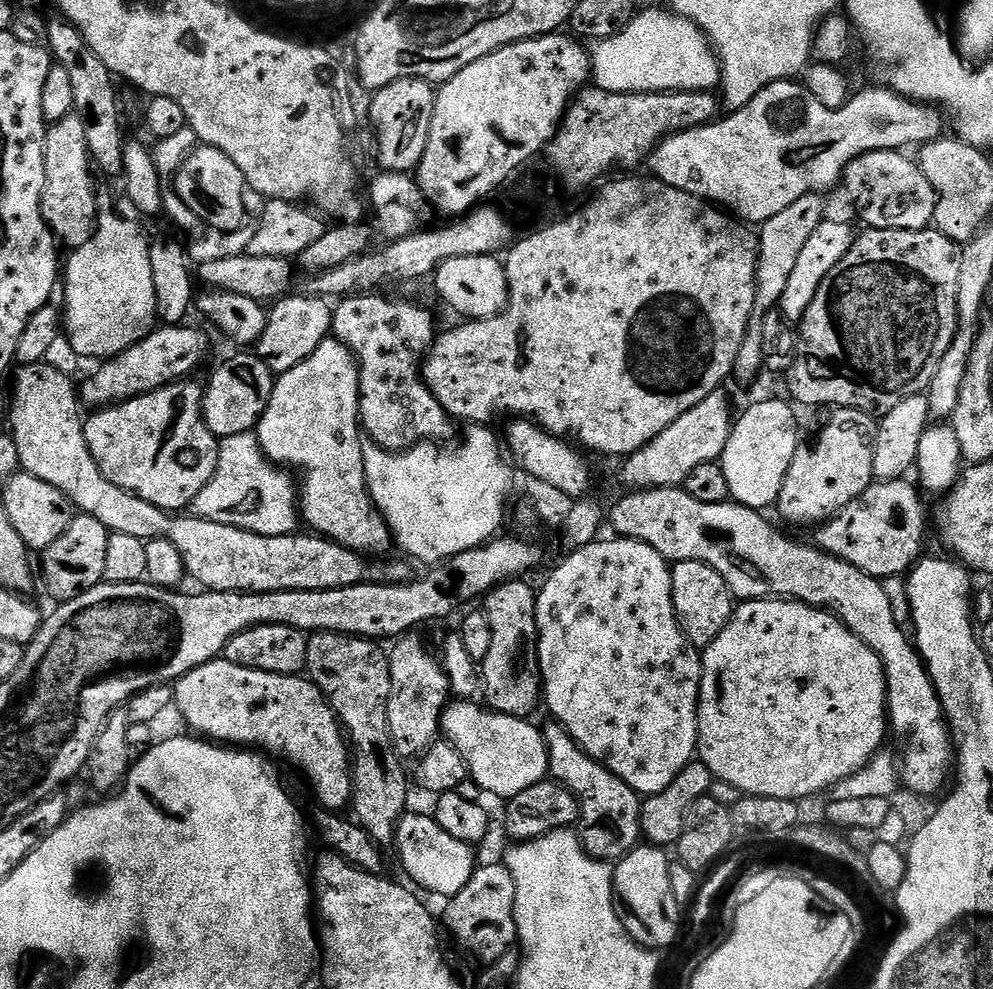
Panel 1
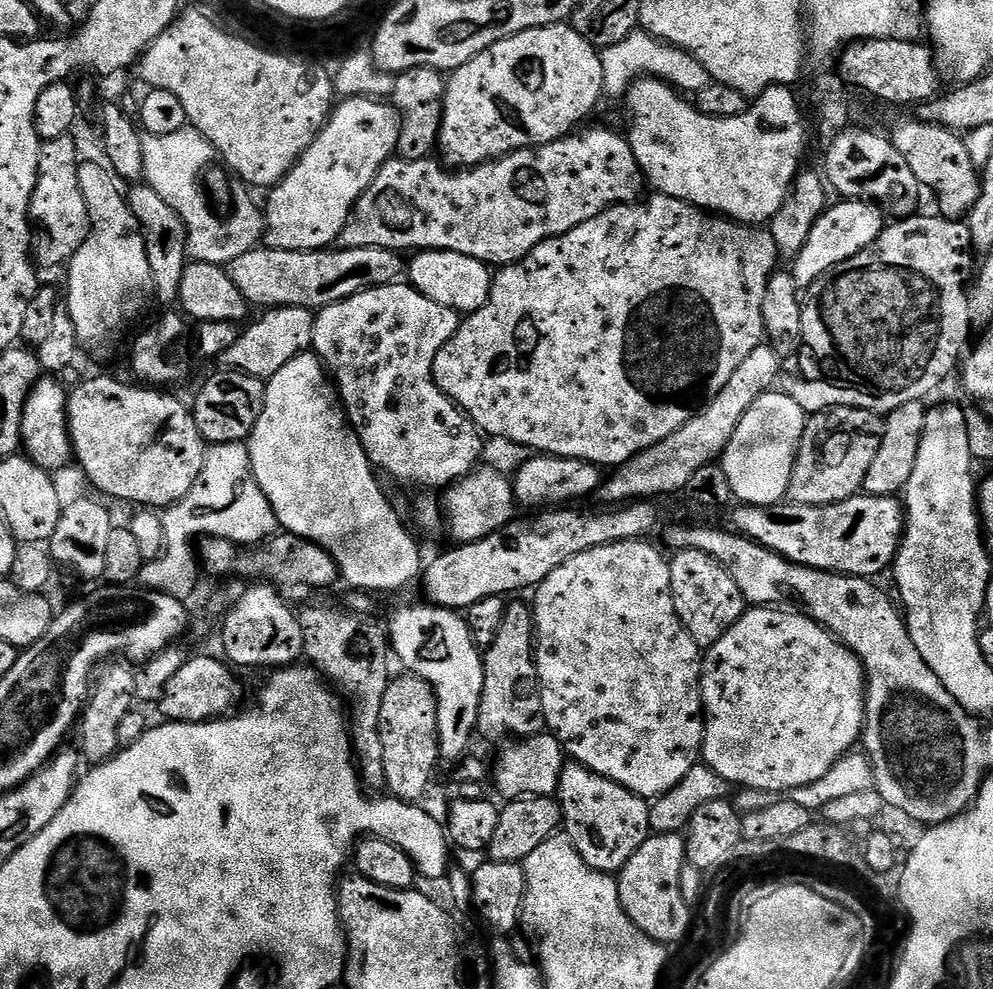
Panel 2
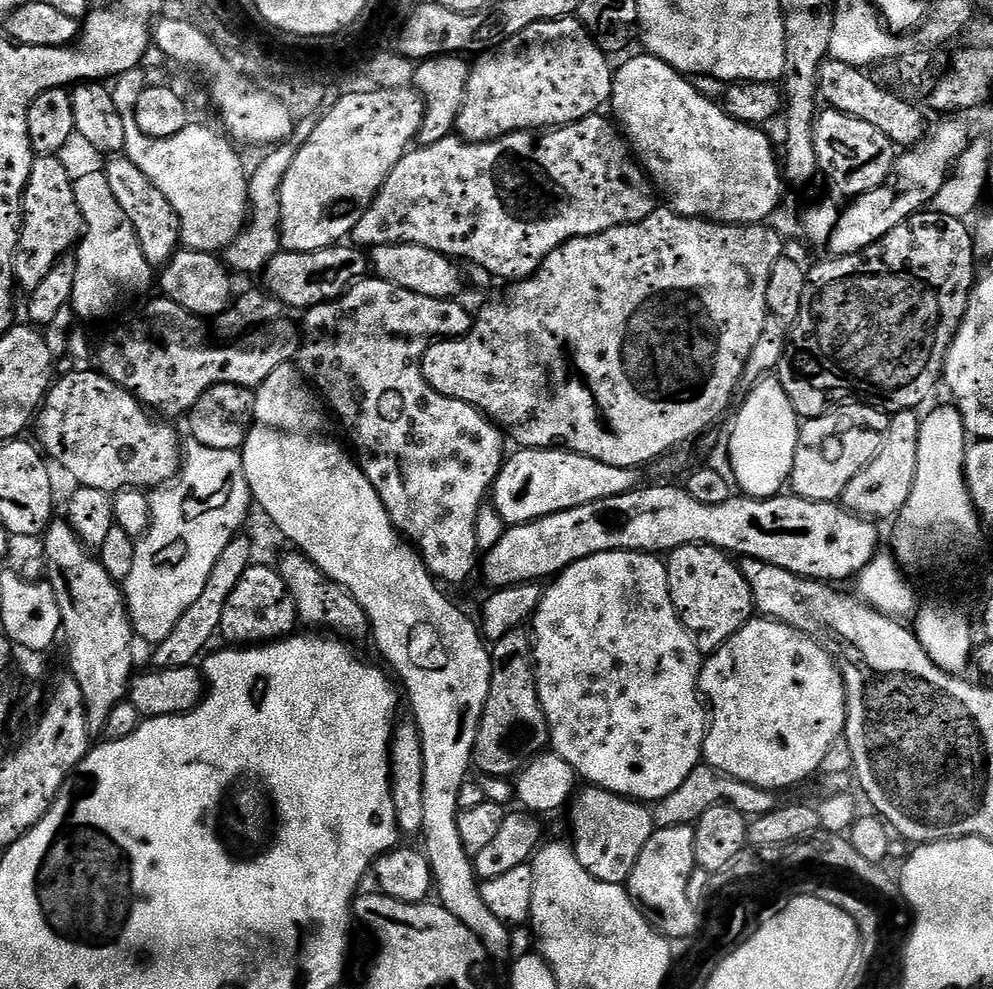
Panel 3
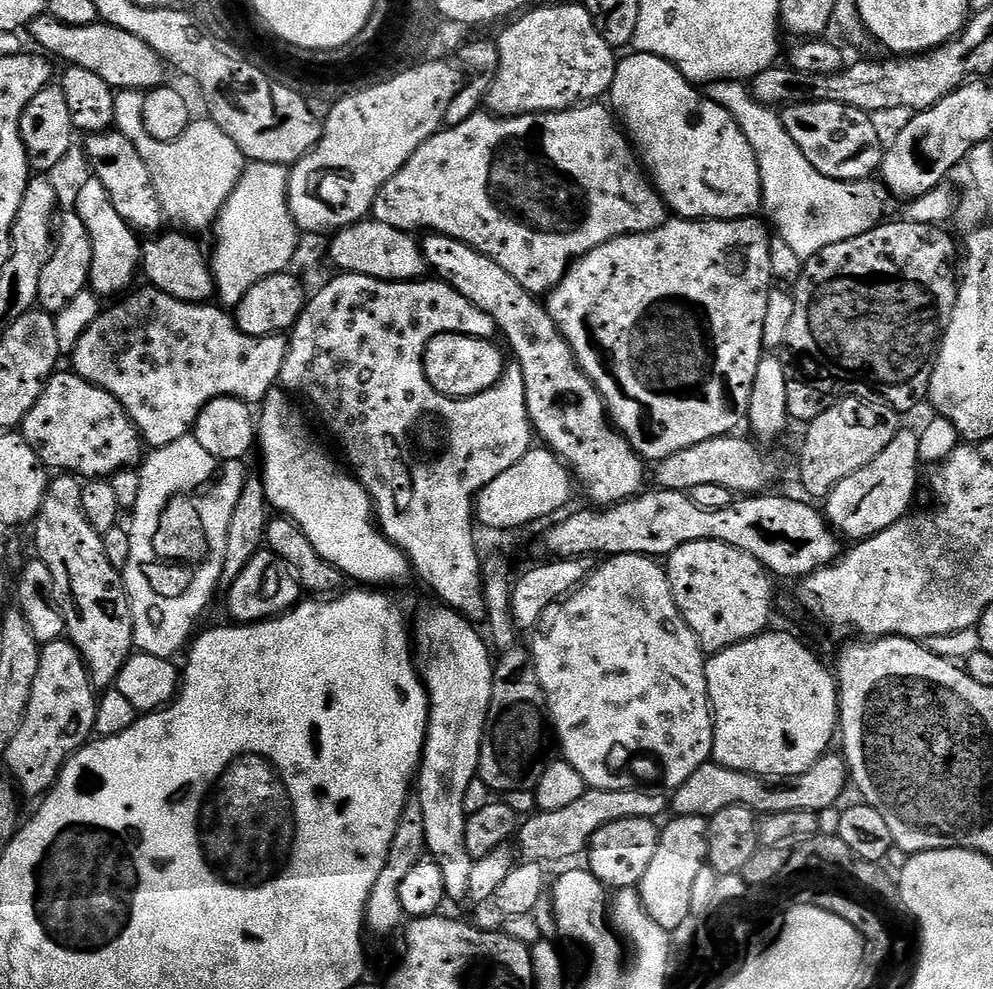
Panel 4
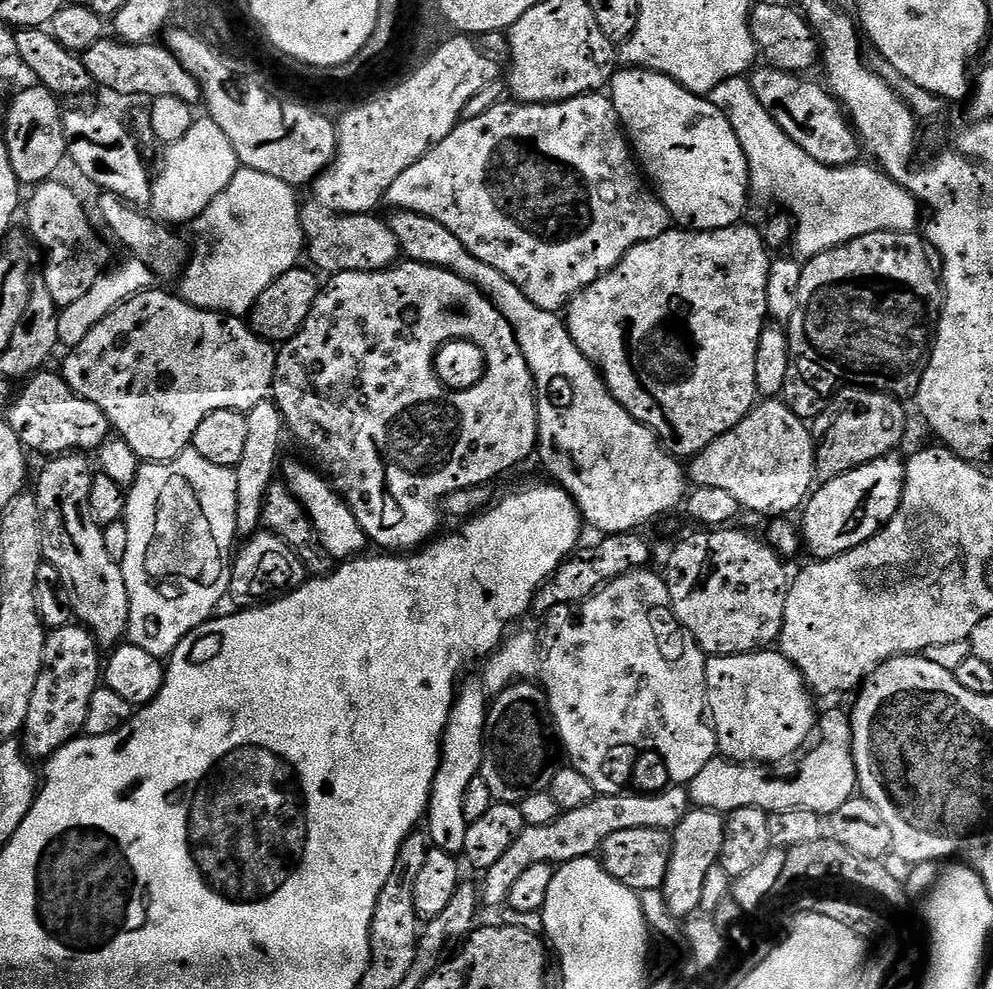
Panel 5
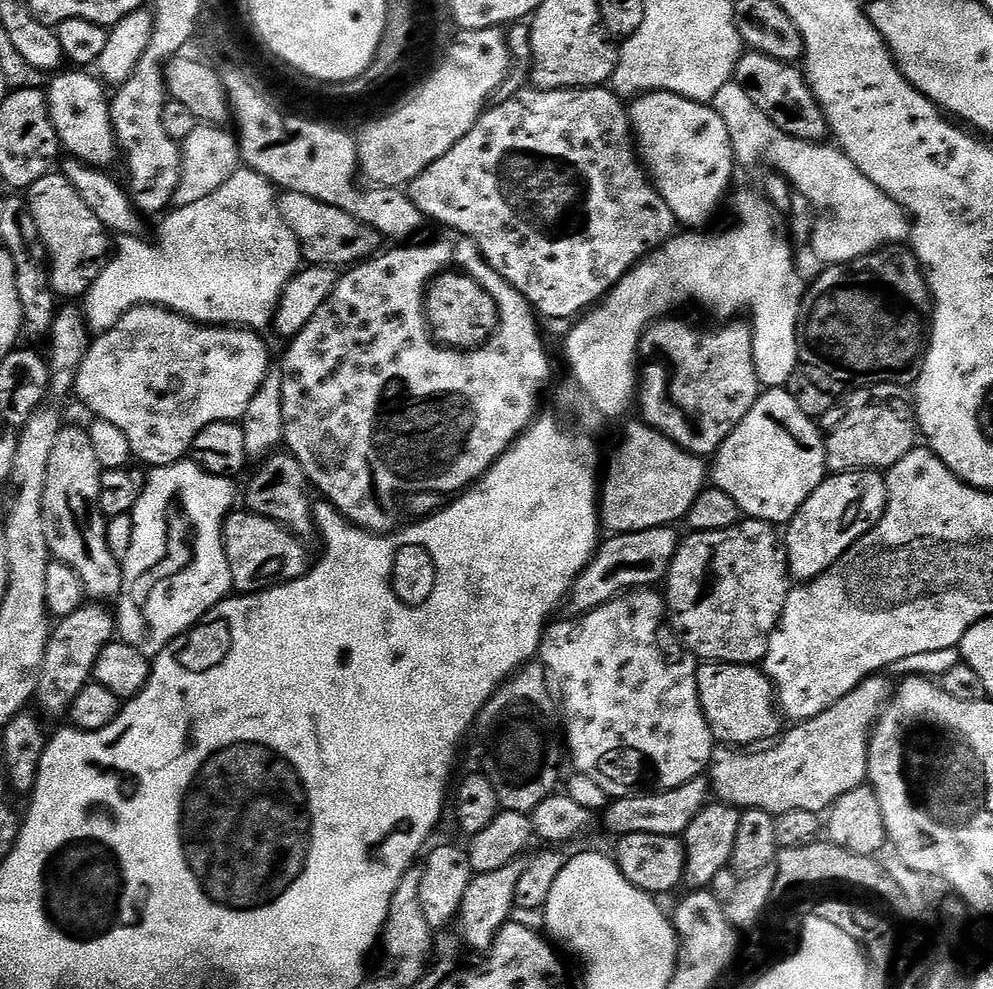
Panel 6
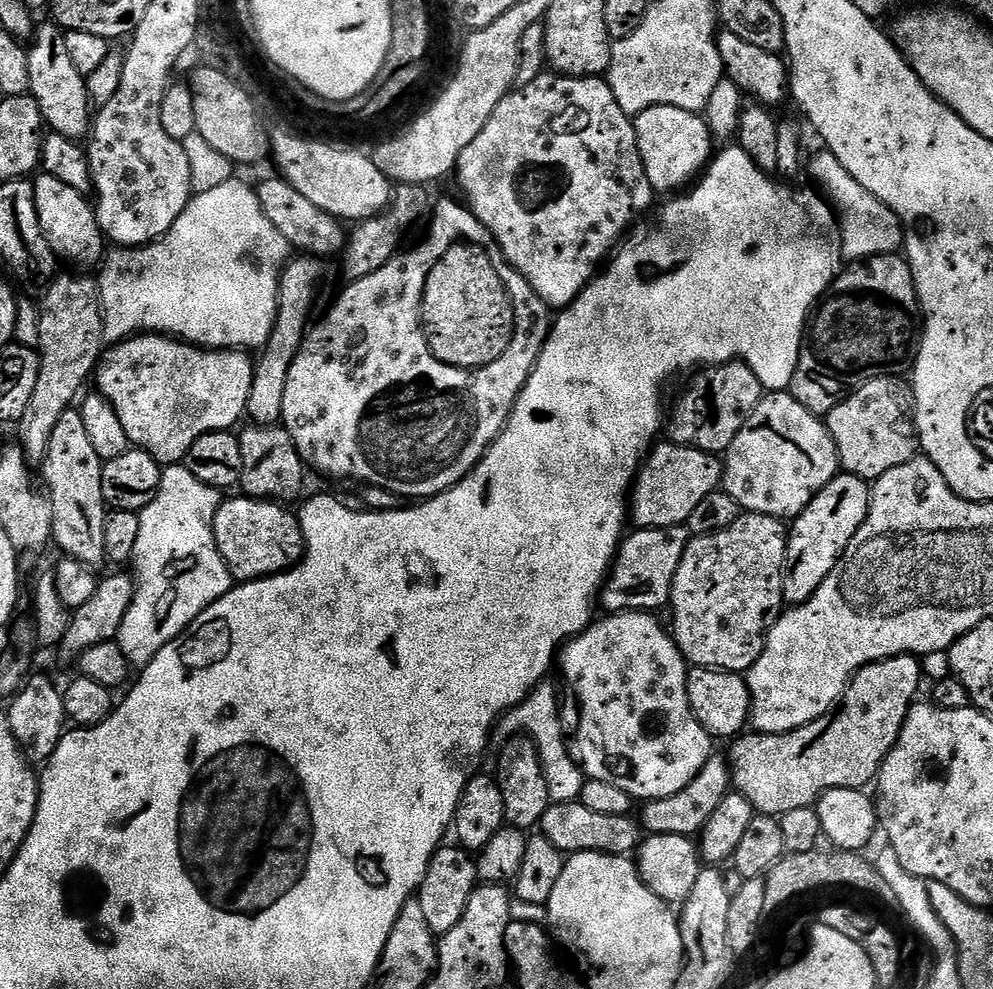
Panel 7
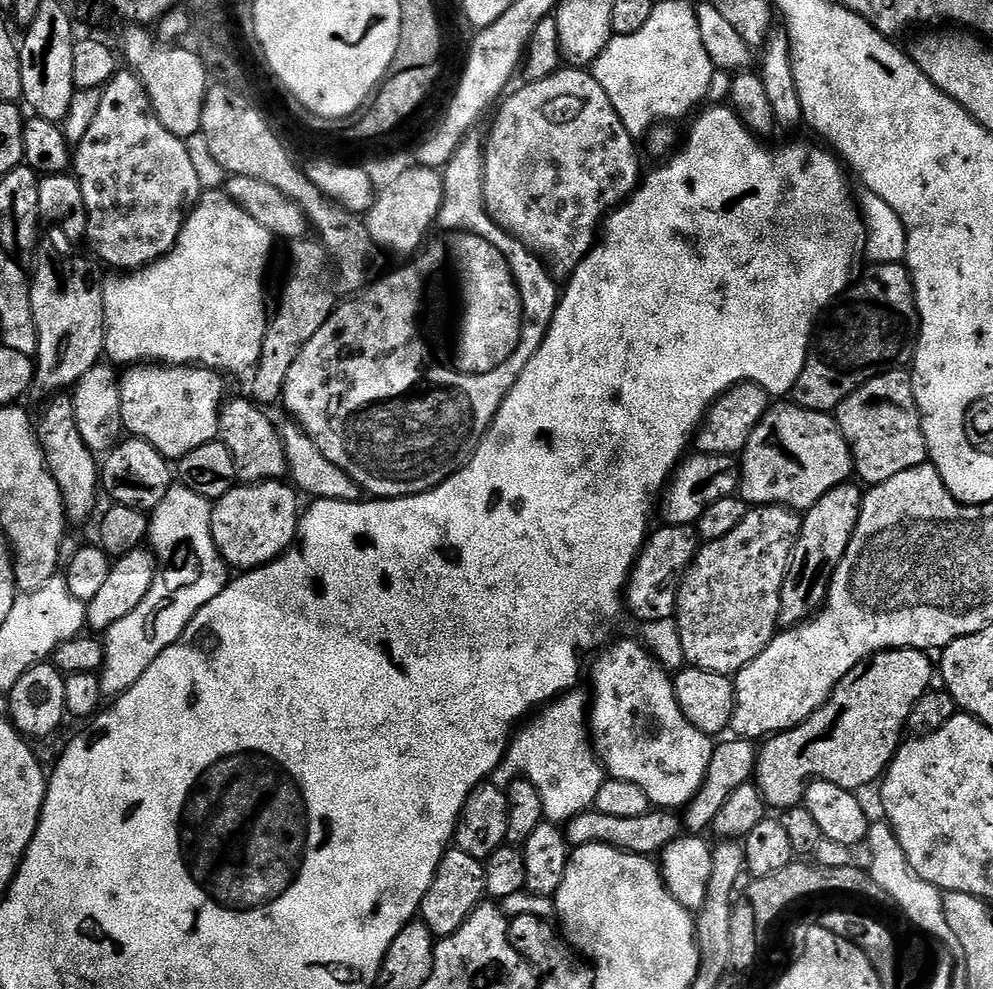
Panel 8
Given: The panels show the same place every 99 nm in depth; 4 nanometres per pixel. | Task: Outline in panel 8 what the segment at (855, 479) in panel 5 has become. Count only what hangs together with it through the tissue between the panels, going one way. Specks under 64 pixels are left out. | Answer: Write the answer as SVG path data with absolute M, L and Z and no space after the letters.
M840 484L803 513L800 535L792 547L792 561L788 563L780 595L780 624L784 628L795 628L797 624L812 619L828 599L828 583L838 562L842 562L846 546L858 526L862 492L854 484Z

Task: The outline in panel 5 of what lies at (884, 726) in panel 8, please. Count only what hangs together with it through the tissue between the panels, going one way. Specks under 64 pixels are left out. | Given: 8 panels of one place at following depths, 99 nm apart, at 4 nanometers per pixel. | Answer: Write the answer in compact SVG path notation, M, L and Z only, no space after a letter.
M840 708L830 709L825 716L823 713L818 720L818 732L824 737L816 745L813 743L795 762L745 764L727 758L706 762L706 766L702 766L702 770L694 774L691 784L687 785L689 798L695 807L709 808L711 812L721 814L754 806L766 813L814 810L814 814L831 818L858 792L849 713Z

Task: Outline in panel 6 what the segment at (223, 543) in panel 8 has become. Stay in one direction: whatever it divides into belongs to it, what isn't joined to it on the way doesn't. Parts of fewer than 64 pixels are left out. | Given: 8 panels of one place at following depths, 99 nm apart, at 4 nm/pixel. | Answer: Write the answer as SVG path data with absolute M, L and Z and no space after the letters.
M251 510L243 511L233 511L224 521L224 549L230 562L232 586L237 593L265 592L268 588L294 582L308 573L308 552L293 533L270 518L262 518Z

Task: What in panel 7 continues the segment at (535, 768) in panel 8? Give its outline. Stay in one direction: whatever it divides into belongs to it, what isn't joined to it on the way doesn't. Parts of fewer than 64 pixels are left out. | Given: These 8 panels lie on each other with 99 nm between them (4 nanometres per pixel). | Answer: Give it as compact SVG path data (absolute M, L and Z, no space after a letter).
M545 678L517 708L505 712L498 728L499 731L512 732L508 734L523 734L534 742L540 755L542 770L546 774L548 799L552 804L570 804L579 801L586 777L573 749L571 752L567 742L564 741L564 724L560 721L560 696L556 693L555 686L551 684L551 679Z

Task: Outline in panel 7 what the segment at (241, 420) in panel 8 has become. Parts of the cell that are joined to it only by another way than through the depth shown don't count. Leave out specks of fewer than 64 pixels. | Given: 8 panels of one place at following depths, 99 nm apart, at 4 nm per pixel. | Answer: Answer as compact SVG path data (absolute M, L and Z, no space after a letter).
M248 426L245 432L239 433L239 437L242 450L242 478L238 488L243 495L250 496L253 500L273 502L292 502L288 500L296 499L299 501L305 495L306 465L283 426Z

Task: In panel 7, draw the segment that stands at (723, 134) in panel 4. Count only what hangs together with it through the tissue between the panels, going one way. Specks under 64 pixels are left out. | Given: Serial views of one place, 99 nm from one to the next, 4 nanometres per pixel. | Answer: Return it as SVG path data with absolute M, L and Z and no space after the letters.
M654 106L637 114L634 123L636 145L653 193L676 194L687 189L707 168L714 155L714 137L703 115L678 110L678 106Z

